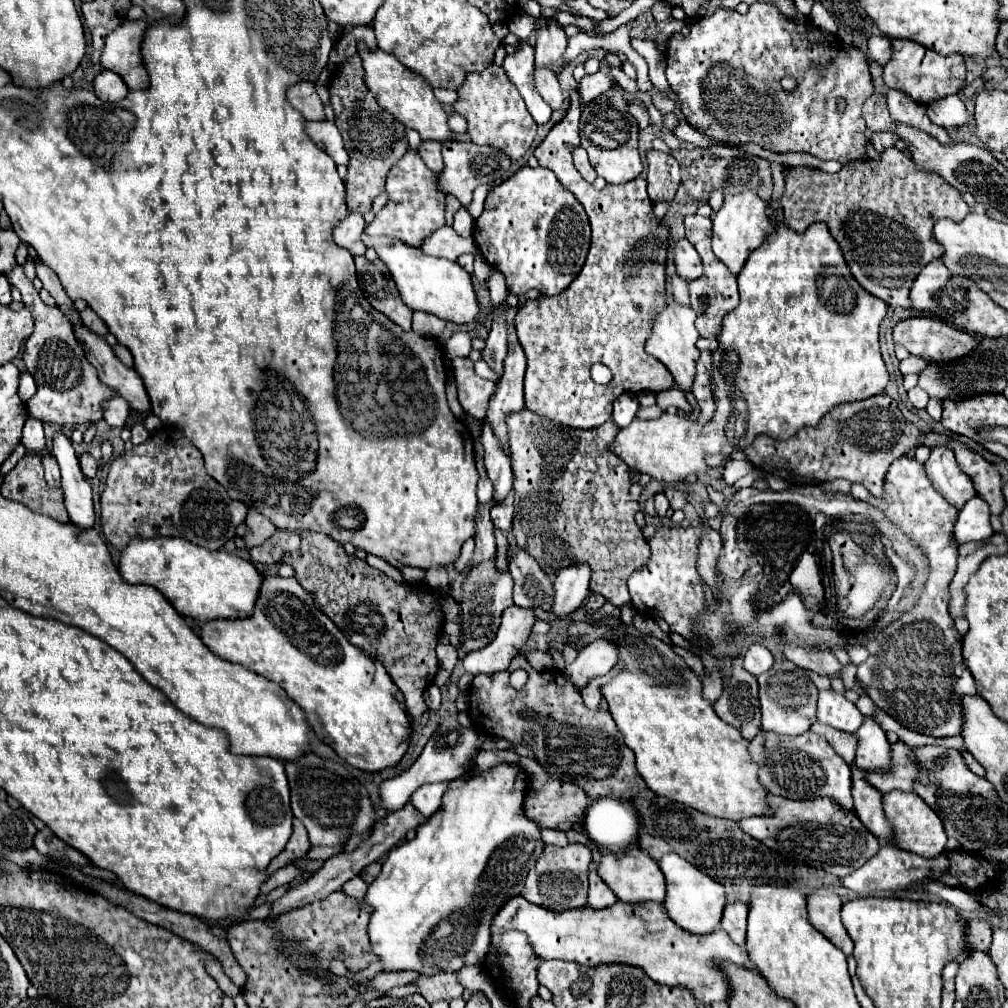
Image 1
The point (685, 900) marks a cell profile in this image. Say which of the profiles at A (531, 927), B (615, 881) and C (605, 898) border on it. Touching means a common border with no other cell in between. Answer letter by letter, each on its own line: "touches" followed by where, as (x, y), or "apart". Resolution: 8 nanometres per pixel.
A: touches (681, 927)
B: touches (664, 880)
C: apart

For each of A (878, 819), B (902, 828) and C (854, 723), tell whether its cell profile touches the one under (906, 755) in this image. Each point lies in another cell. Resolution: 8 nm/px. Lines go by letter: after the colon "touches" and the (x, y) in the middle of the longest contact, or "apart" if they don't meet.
A: touches (871, 783)
B: touches (898, 789)
C: apart

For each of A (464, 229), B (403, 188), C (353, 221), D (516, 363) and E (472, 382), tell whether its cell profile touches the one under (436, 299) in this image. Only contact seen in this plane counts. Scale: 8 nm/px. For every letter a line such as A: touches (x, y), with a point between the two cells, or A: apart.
A: apart
B: touches (393, 237)
C: touches (363, 240)
D: apart
E: apart

